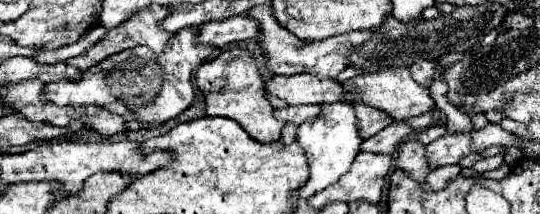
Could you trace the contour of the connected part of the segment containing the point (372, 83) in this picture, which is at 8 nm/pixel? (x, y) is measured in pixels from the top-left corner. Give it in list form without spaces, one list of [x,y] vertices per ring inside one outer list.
[[[385,70],[385,72],[375,72],[375,74],[361,74],[355,78],[349,78],[345,82],[349,88],[351,100],[345,100],[347,104],[369,104],[377,110],[383,110],[389,114],[393,120],[405,120],[411,116],[421,116],[429,110],[435,108],[433,98],[429,96],[427,88],[421,88],[409,74],[409,70]]]

